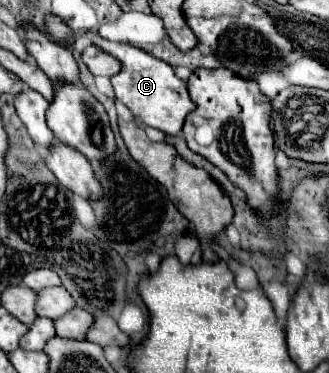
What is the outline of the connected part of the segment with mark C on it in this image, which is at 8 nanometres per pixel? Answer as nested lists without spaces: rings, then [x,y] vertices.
[[[83,32],[83,36],[89,38],[91,42],[95,42],[95,46],[109,52],[123,64],[121,72],[111,78],[115,98],[119,102],[123,102],[133,112],[133,116],[139,122],[143,122],[145,126],[153,126],[165,134],[179,134],[187,114],[195,108],[195,104],[191,102],[191,98],[187,94],[185,82],[173,74],[173,68],[169,64],[165,64],[163,60],[157,60],[155,56],[147,54],[141,48],[103,40],[97,32]]]

